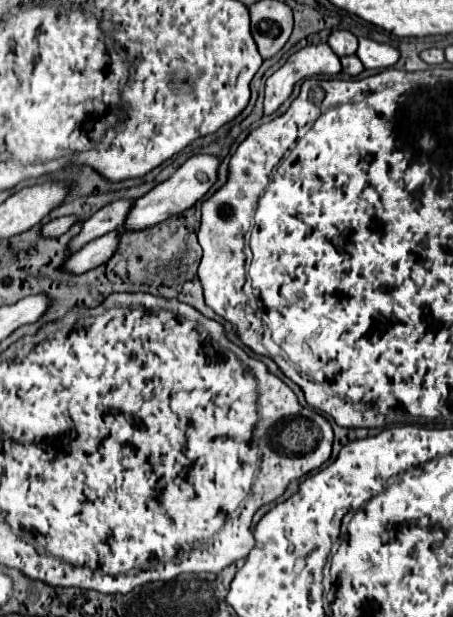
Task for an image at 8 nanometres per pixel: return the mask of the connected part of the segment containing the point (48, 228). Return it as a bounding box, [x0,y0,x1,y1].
[42,216,76,238]

